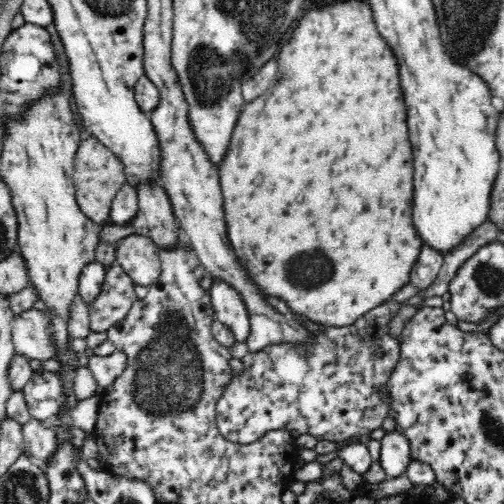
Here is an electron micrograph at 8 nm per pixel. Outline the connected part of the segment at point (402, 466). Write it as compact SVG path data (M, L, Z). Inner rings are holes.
M396 430L386 433L381 439L380 457L378 460L379 466L381 466L388 474L389 478L398 478L402 476L405 470L408 468L409 462L412 460L410 454L410 443L408 439Z

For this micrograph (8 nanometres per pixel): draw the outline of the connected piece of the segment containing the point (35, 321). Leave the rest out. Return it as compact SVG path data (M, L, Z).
M34 308L13 320L11 337L15 352L29 360L50 360L56 357L52 343L51 322L46 312Z

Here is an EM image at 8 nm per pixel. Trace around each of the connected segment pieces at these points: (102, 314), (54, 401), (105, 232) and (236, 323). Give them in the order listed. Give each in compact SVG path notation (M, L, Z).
M118 262L106 269L100 294L87 304L92 333L107 332L127 315L138 300L134 286L135 282Z
M34 371L23 393L31 414L31 418L46 422L54 417L66 404L64 383L55 372Z
M156 182L140 184L137 194L139 207L136 216L123 225L116 225L116 223L110 222L105 223L100 229L100 241L116 244L121 238L136 233L152 239L158 248L170 248L178 243L182 243L180 240L183 239L184 241L185 237L183 237L182 230L178 228L174 221L175 214L173 213L171 200L163 190L162 185L157 184Z
M213 278L208 293L216 319L235 334L238 342L246 342L250 334L250 321L247 306L240 293L216 278Z

